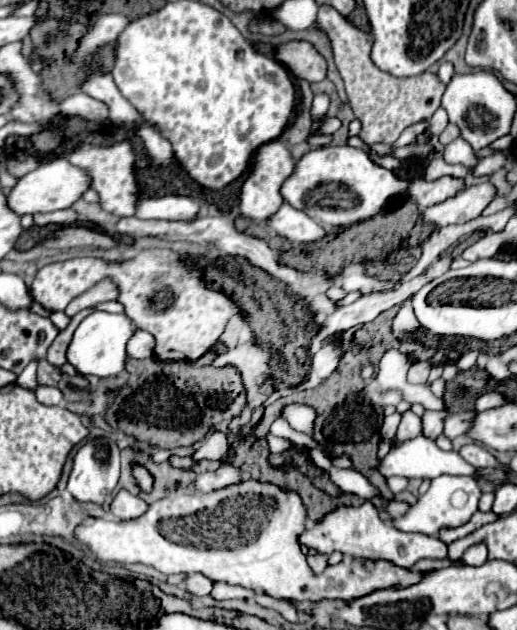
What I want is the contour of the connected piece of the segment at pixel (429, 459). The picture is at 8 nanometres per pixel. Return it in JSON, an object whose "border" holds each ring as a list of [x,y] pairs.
{"border":[[[419,435],[415,439],[409,439],[397,447],[393,447],[389,451],[389,455],[385,459],[379,461],[379,473],[383,477],[393,477],[393,475],[403,475],[409,479],[433,479],[437,475],[473,475],[475,477],[475,469],[463,461],[463,457],[457,451],[443,451],[435,445],[435,441]]]}

